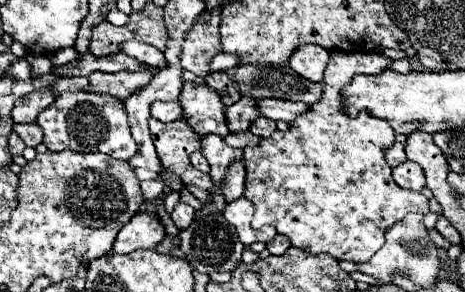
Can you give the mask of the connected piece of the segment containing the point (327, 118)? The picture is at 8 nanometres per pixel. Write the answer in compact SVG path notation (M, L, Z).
M331 51L331 59L329 59L329 65L325 69L325 79L323 79L323 97L319 99L319 103L315 103L311 107L309 113L305 113L303 117L297 117L297 121L291 123L291 127L283 133L283 131L275 131L271 137L267 139L261 139L257 145L253 147L245 147L245 169L247 169L247 181L245 181L245 197L255 205L255 217L253 217L253 227L259 229L263 227L265 223L267 225L273 225L277 229L277 233L285 235L293 247L299 247L311 255L317 255L317 253L327 253L339 261L353 261L353 263L365 263L369 261L385 243L385 231L395 225L397 221L401 221L405 215L409 213L423 213L427 215L431 209L429 209L429 199L423 195L423 193L415 193L415 191L405 191L401 189L393 177L391 177L391 167L385 163L383 159L383 149L387 149L387 145L393 145L395 143L395 131L391 129L391 125L387 125L383 119L375 119L369 111L359 111L357 117L349 117L343 109L345 109L345 97L343 97L343 89L351 83L353 75L357 73L363 73L363 75L377 75L381 73L383 69L387 69L391 63L389 57L381 55L381 53L347 53L347 51Z

